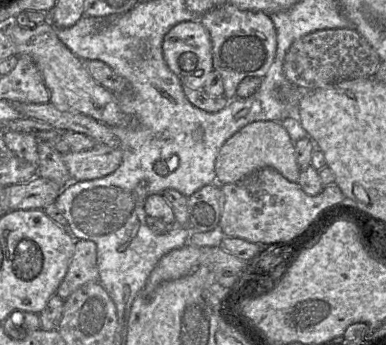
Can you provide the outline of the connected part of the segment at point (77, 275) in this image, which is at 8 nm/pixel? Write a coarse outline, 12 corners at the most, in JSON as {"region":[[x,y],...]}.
{"region":[[76,240],[56,294],[65,301],[80,286],[99,282],[96,245]]}

